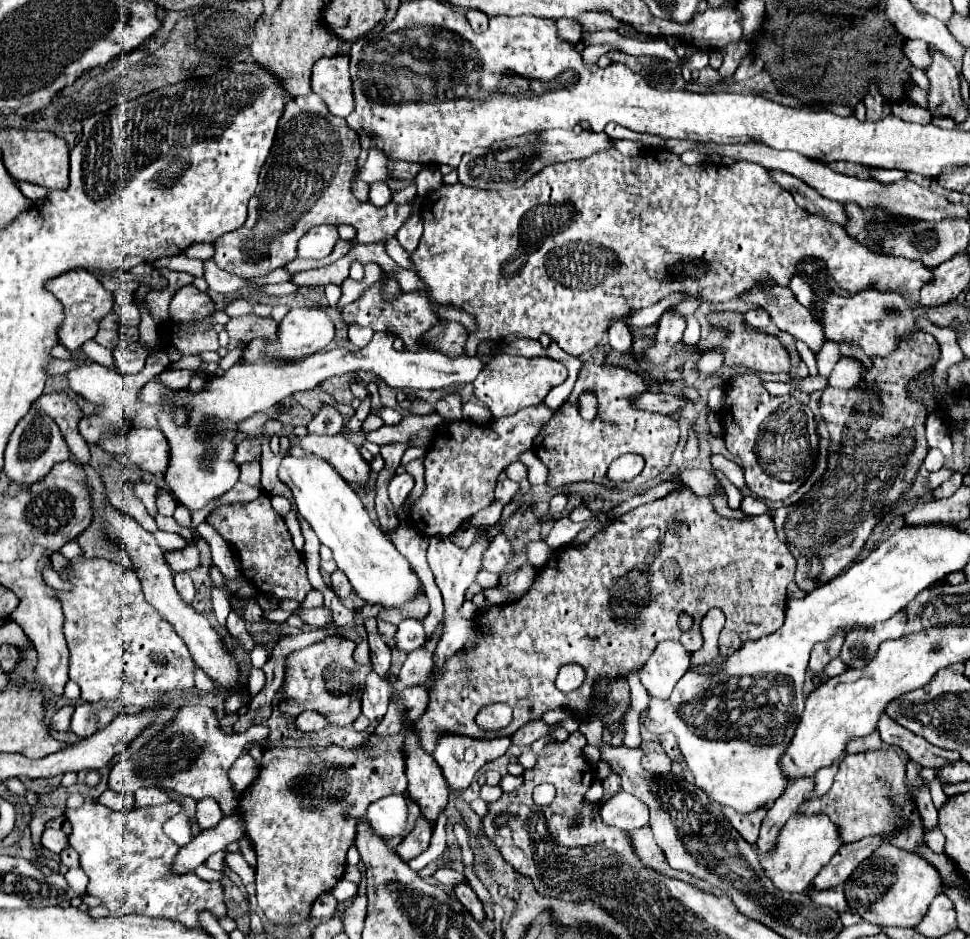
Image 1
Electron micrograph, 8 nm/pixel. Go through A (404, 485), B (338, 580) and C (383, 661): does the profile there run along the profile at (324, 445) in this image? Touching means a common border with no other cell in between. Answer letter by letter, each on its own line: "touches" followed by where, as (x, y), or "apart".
A: apart
B: apart
C: apart

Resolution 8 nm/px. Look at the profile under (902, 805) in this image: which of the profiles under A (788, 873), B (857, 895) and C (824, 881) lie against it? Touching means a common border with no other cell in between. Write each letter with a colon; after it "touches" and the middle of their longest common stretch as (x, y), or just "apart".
A: touches (828, 818)
B: touches (900, 847)
C: touches (864, 837)

